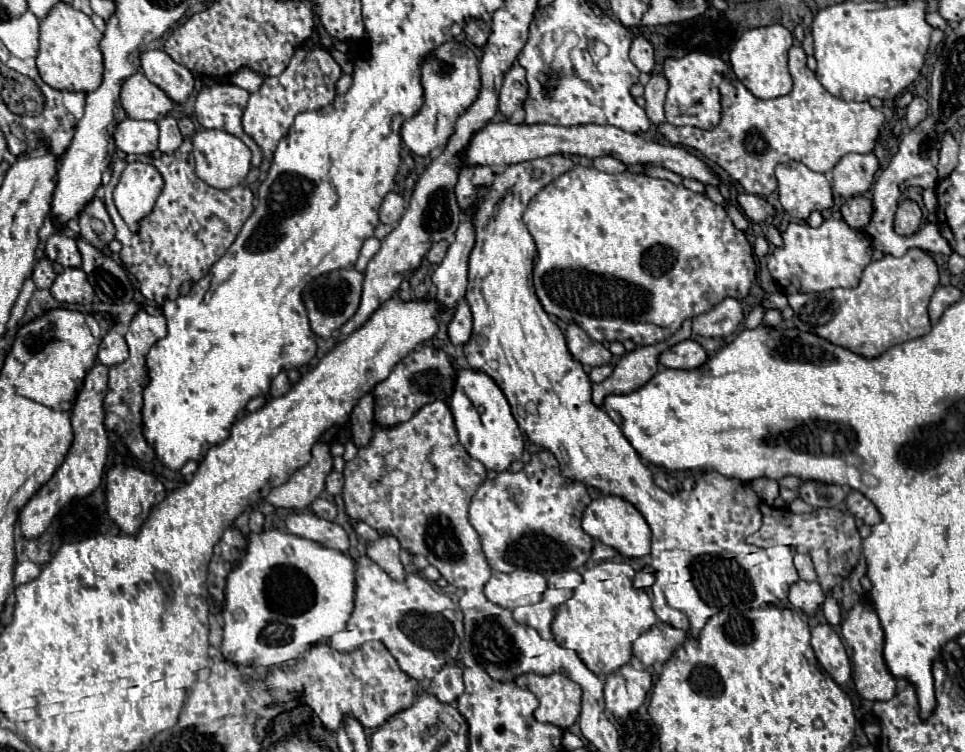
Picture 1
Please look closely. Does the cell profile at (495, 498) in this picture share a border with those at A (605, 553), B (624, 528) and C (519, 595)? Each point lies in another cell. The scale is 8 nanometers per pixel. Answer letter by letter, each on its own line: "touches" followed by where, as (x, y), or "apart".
A: touches (591, 551)
B: touches (582, 526)
C: touches (502, 571)

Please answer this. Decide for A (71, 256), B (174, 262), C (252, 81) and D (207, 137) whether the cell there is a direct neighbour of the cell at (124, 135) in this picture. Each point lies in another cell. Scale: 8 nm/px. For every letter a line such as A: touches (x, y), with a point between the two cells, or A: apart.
A: apart
B: touches (142, 154)
C: apart
D: apart

